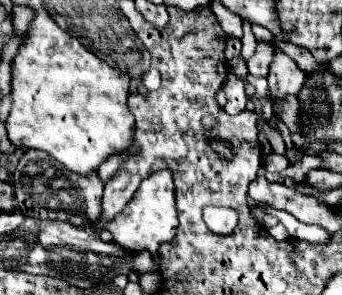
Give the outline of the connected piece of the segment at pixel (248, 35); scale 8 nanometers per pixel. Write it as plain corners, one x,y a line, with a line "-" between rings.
243,20
243,37
241,39
242,49
240,55
248,60
255,52
257,39
252,32
251,23
248,20

